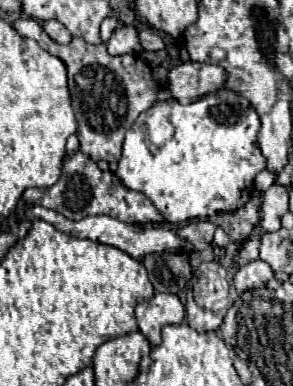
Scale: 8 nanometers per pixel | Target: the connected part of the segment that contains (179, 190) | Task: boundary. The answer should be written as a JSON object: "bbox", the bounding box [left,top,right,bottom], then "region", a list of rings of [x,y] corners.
{"bbox":[115,88,267,222],"region":[[[229,88],[207,94],[187,106],[173,98],[167,102],[155,102],[155,106],[143,112],[127,130],[123,156],[115,174],[127,188],[143,192],[169,222],[209,218],[217,212],[235,212],[249,200],[253,178],[267,168],[267,160],[257,144],[259,126],[261,120],[253,104]]]}

